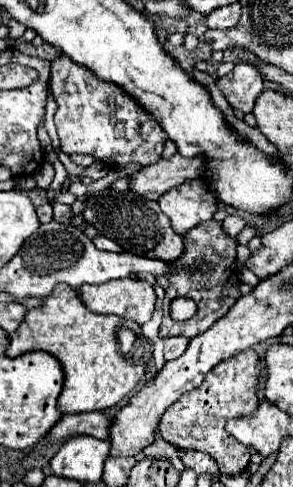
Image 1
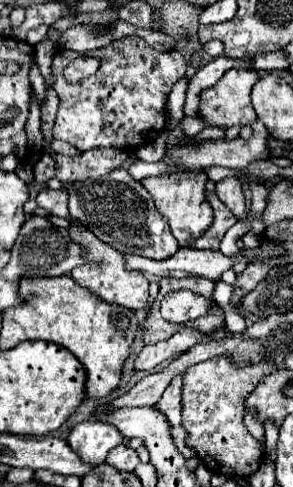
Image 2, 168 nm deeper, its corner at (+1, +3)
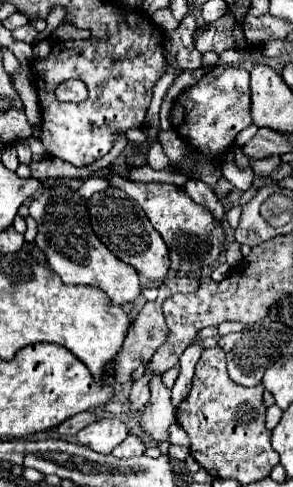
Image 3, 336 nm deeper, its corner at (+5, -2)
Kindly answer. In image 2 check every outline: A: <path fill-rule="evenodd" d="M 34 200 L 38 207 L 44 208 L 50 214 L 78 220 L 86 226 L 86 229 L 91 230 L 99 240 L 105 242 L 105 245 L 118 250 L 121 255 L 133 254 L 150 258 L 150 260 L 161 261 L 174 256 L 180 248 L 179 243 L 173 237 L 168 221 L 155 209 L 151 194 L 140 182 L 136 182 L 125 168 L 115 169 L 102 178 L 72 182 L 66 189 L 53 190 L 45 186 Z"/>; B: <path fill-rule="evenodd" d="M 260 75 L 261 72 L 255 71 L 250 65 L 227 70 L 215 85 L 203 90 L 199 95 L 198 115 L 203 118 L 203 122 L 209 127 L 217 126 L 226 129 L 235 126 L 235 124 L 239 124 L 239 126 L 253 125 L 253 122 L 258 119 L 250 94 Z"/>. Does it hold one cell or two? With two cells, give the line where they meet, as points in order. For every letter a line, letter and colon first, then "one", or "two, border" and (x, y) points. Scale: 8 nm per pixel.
A: two, border (66, 189), (67, 210), (70, 216)
B: one

